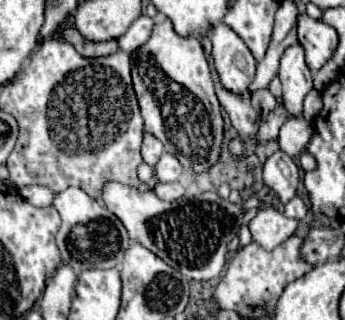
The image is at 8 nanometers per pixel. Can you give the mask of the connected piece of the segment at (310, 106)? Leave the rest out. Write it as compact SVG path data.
M312 89L304 99L304 119L314 121L314 117L318 115L320 109L322 109L322 95L320 95L320 91Z

